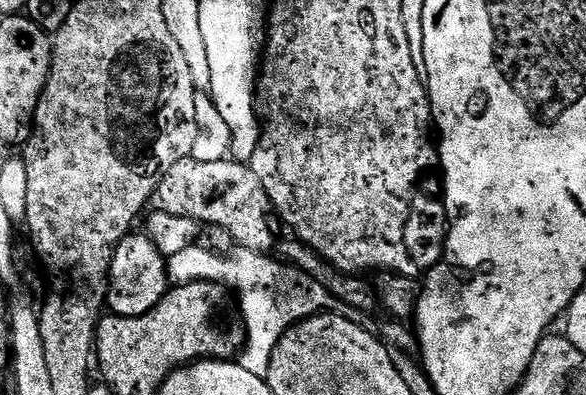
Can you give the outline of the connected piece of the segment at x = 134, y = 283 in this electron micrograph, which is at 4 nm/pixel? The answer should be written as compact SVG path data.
M130 233L119 240L113 251L113 260L109 266L107 280L107 307L114 315L139 317L151 309L163 298L171 280L167 274L166 256L155 249L148 235Z

